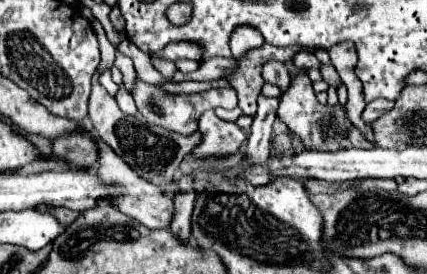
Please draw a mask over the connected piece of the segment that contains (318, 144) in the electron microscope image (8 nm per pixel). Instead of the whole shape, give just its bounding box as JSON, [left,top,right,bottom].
[277,75,351,151]

